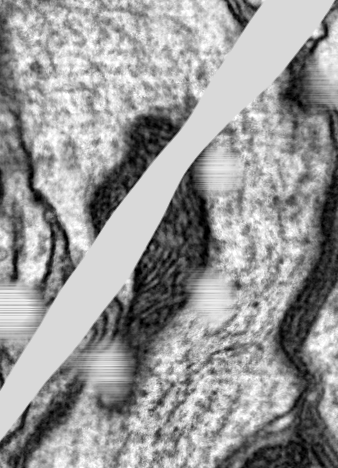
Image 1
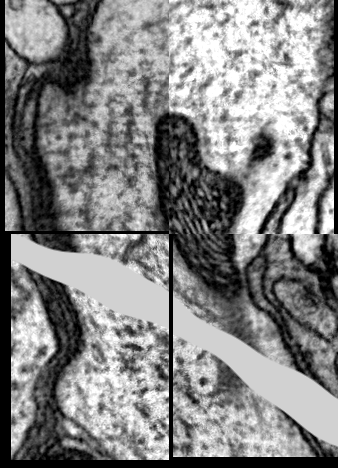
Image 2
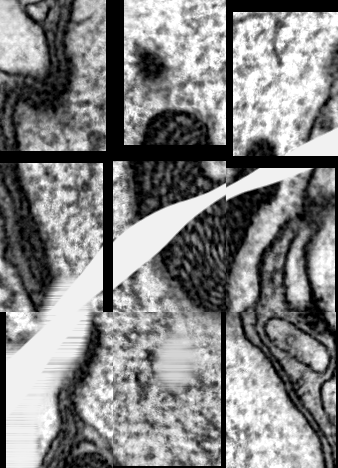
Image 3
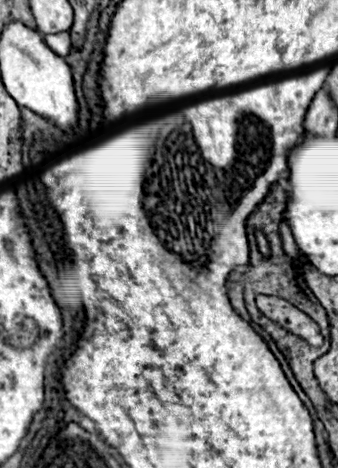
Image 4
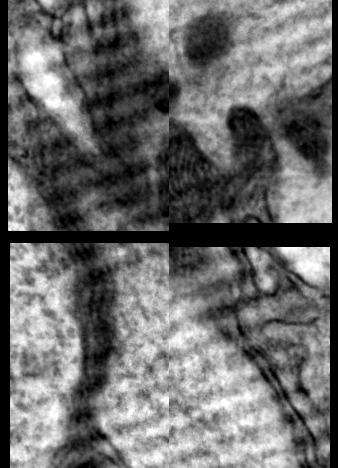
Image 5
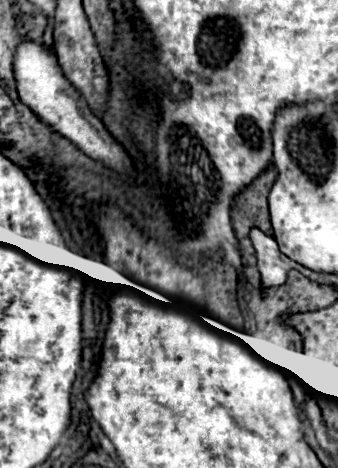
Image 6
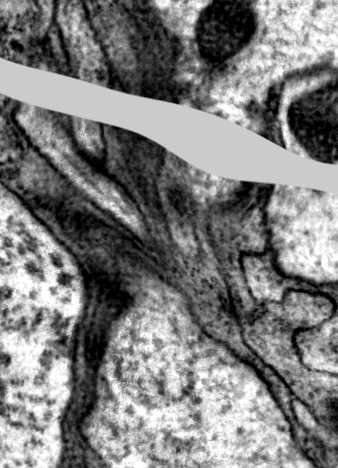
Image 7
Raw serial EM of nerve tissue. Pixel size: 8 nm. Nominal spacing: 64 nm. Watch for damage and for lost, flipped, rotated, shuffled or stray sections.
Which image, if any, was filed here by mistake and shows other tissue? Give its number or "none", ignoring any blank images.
none

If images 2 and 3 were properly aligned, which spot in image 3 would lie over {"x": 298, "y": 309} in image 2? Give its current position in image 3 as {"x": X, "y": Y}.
{"x": 287, "y": 348}

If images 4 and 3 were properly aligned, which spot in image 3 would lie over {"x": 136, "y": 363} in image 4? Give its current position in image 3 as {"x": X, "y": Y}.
{"x": 141, "y": 381}

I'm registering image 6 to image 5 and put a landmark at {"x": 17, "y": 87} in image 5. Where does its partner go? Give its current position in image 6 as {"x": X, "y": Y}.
{"x": 9, "y": 91}

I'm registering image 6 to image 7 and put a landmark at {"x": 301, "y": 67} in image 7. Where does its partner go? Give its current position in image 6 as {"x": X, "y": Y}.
{"x": 294, "y": 83}

